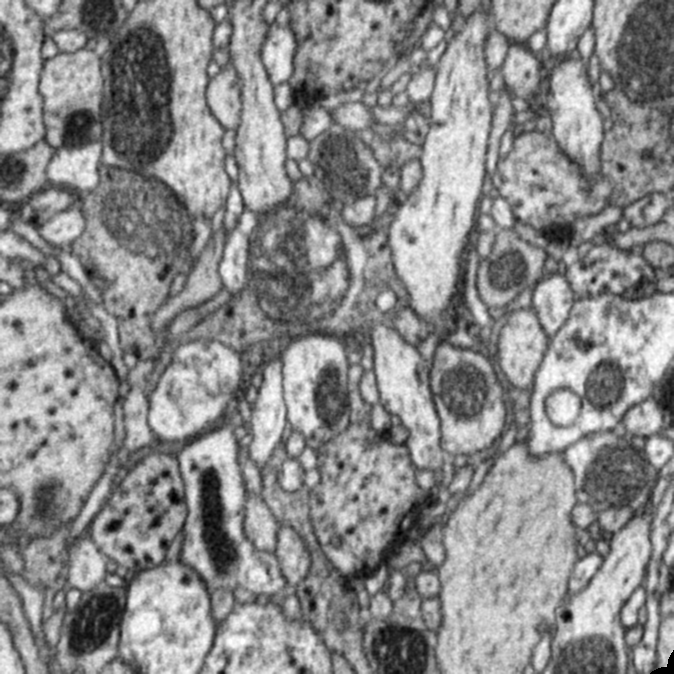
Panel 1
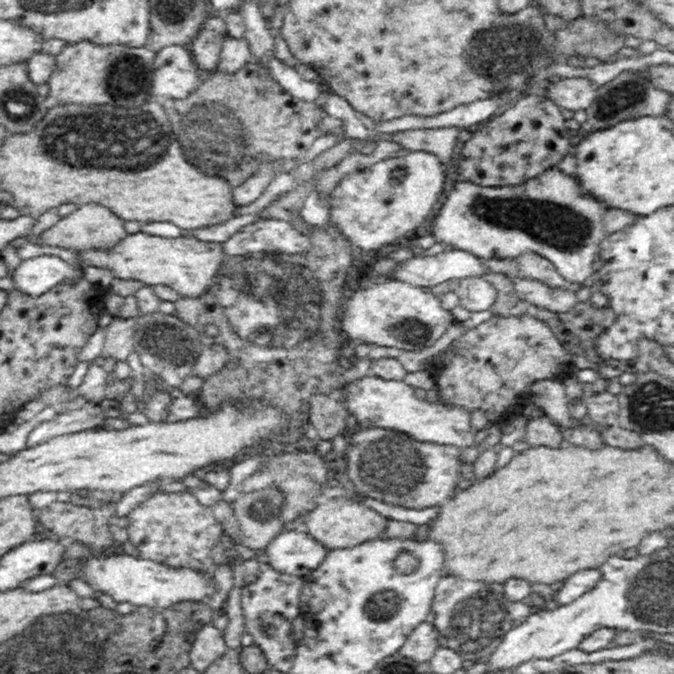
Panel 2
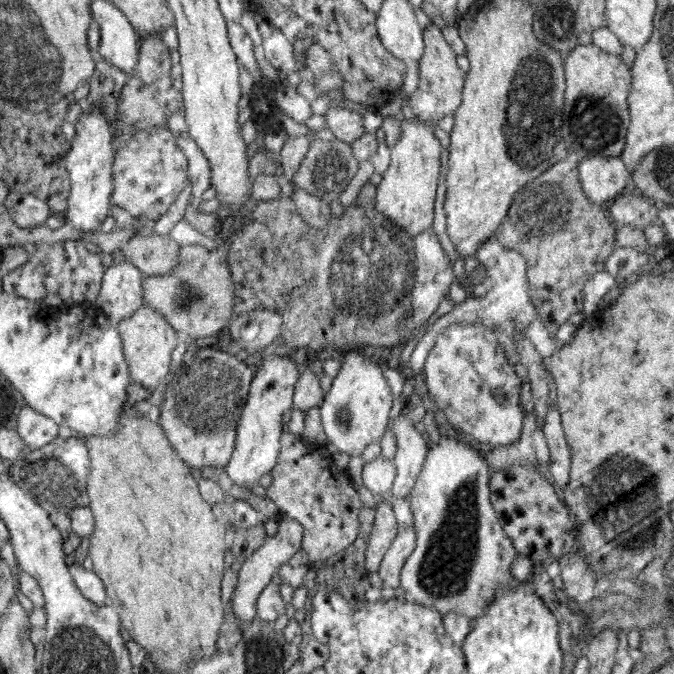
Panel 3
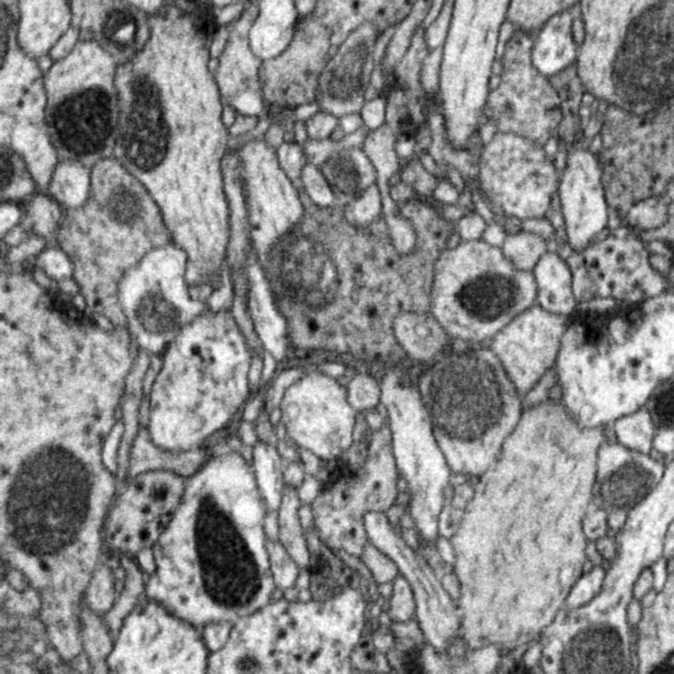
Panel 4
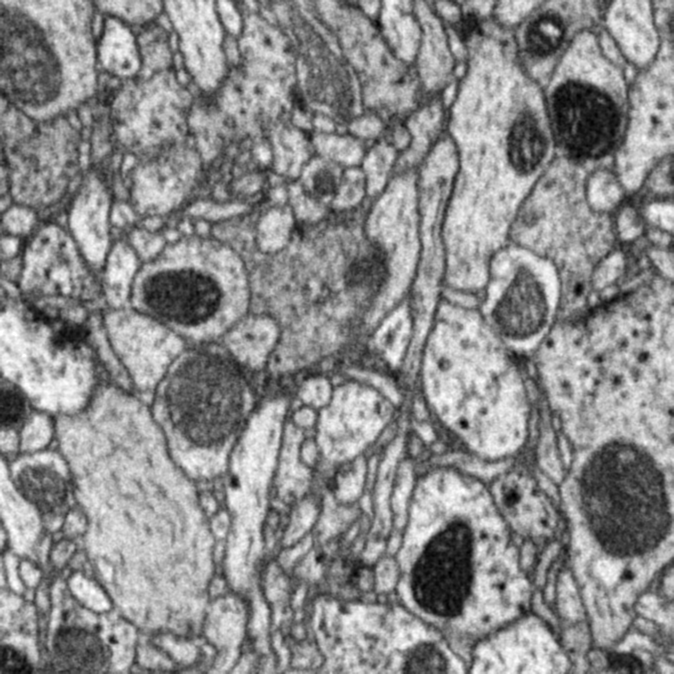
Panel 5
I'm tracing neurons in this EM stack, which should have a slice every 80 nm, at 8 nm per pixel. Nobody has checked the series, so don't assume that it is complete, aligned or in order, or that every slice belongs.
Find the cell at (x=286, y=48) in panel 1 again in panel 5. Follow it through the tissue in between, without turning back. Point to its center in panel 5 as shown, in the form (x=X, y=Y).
(x=402, y=31)

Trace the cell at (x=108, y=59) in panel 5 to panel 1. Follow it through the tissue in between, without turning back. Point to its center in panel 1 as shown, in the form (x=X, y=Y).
(x=569, y=18)

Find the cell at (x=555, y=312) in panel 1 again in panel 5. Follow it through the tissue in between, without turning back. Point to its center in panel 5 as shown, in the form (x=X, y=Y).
(x=124, y=262)

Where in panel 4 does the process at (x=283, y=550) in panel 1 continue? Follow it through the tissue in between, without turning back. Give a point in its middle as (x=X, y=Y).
(x=290, y=535)

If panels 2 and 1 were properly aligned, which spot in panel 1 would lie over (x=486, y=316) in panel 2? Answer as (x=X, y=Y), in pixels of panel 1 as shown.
(x=314, y=486)

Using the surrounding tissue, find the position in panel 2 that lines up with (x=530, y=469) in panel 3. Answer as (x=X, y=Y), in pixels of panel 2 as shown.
(x=470, y=145)

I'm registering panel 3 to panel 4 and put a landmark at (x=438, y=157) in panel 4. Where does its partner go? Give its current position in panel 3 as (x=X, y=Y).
(x=235, y=157)

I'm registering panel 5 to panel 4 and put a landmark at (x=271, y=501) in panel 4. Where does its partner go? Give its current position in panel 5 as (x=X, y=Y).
(x=402, y=501)

